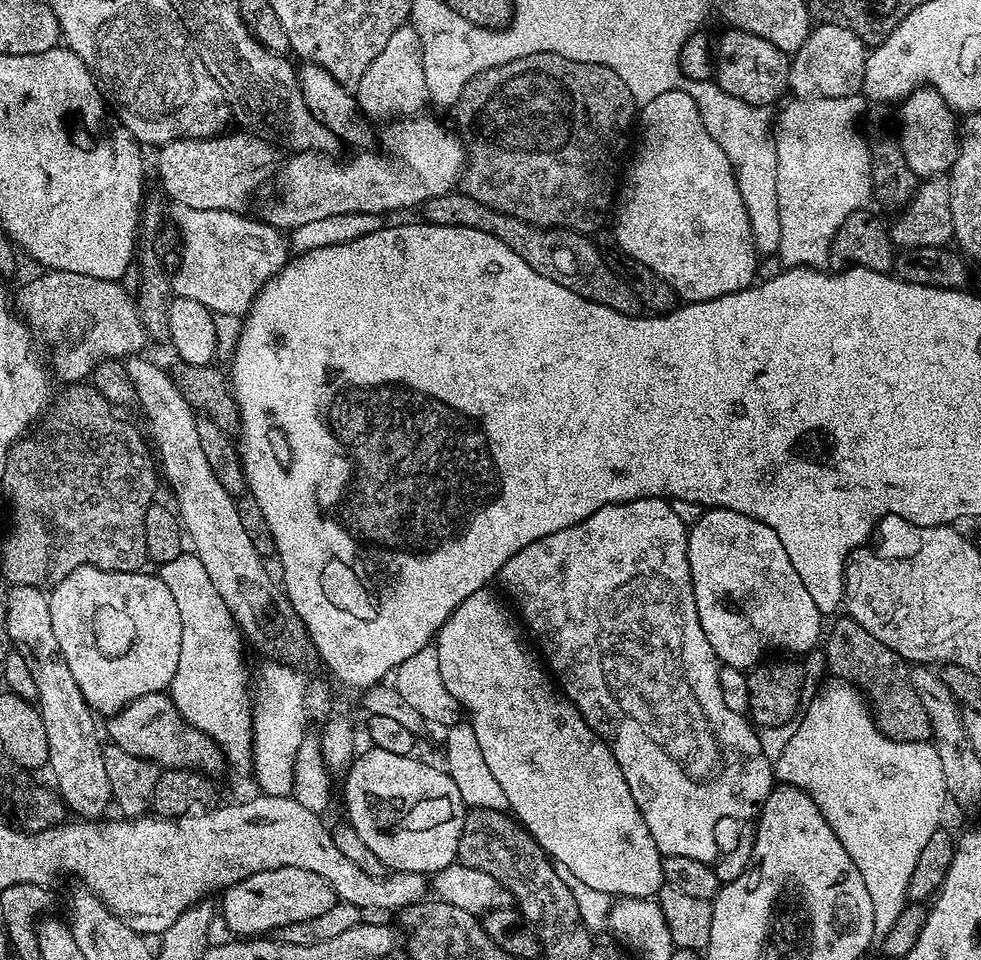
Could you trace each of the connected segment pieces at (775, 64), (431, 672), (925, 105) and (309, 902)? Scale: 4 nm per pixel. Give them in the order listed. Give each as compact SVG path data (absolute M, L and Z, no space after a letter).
M725 27L714 44L714 80L726 94L747 104L772 106L775 100L783 101L789 91L791 66L789 53L778 50L774 42L758 38L758 34Z
M429 646L420 648L418 654L410 654L410 658L406 658L406 662L396 665L394 673L394 686L398 690L398 694L402 694L409 706L414 706L414 710L418 710L422 714L429 725L441 724L442 727L448 728L448 764L446 763L446 771L448 777L454 782L454 786L458 786L462 802L469 809L474 808L494 808L503 809L506 805L506 794L502 791L502 786L498 786L498 781L494 779L494 774L486 766L486 758L482 758L482 750L478 747L478 737L475 736L471 723L456 724L462 720L462 709L460 703L454 698L454 694L450 694L450 690L446 690L446 682L442 682L442 673L438 670L438 654L435 647Z
M921 86L905 96L899 108L898 135L902 154L906 154L906 162L910 165L910 170L914 170L914 174L918 178L943 176L951 173L960 149L958 116L944 101L942 94L938 94L936 88Z
M294 866L250 874L250 878L223 889L223 896L222 920L224 916L225 926L236 938L260 938L294 922L318 918L318 914L326 914L326 910L338 902L326 878L318 878L318 874L310 874L310 870L298 870Z

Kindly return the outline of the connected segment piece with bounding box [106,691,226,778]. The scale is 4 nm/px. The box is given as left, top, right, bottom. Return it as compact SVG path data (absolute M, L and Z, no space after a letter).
M167 691L146 694L137 700L131 700L120 712L114 712L107 717L108 724L107 739L116 744L126 754L134 754L134 758L149 760L151 764L159 766L164 770L191 770L201 773L209 778L216 778L220 771L225 771L226 761L222 750L202 730L198 730L192 724L184 721L184 715L176 709L176 704L172 701L171 695Z

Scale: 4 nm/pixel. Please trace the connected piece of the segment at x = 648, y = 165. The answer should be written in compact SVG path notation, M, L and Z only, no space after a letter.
M683 87L658 94L654 102L639 109L638 128L639 124L640 149L632 160L632 172L636 177L629 182L628 188L619 189L618 203L614 208L615 243L630 254L630 258L638 258L638 262L650 266L654 274L666 278L677 297L684 302L717 300L726 294L753 287L758 253L746 204L742 202L742 194L738 194L738 182L730 158L726 158L722 146L710 138L698 102L694 102Z

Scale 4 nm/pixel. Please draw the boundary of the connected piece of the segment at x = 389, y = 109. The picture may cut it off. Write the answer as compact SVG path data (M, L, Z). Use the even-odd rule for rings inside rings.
M411 23L402 25L394 30L394 34L390 34L386 46L382 46L382 54L378 54L378 58L366 66L366 74L362 74L354 86L356 104L369 121L391 122L425 111L424 104L429 103L429 98L423 54L420 39Z

